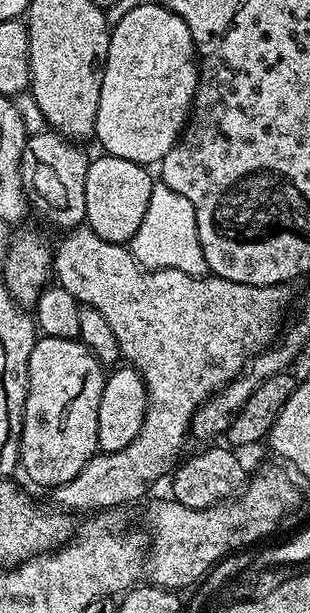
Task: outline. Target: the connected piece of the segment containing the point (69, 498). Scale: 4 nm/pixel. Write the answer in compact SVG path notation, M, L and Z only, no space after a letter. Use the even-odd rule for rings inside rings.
M73 227L67 230L63 236L64 238L57 245L54 245L52 255L55 280L63 289L70 291L70 295L74 295L74 299L79 301L81 306L89 305L90 307L94 307L94 311L100 312L106 319L106 323L110 323L110 328L114 331L114 339L118 339L121 358L131 368L137 369L141 379L144 380L144 386L148 392L148 407L146 409L146 415L142 419L142 427L138 431L138 435L134 435L134 439L130 443L126 443L126 447L122 447L122 451L114 451L113 453L97 452L88 460L86 467L82 467L82 471L78 475L74 475L74 479L70 479L70 483L62 483L51 490L53 497L51 500L59 508L65 511L71 511L76 515L79 515L79 513L92 515L97 511L116 511L119 505L128 505L131 501L138 500L147 491L148 485L154 484L164 472L166 472L165 474L169 472L173 462L181 456L179 453L180 448L184 445L184 440L189 440L192 420L198 411L198 407L202 407L204 400L207 397L215 395L223 385L227 385L228 382L239 377L247 369L248 362L256 354L267 349L269 345L273 344L279 338L282 332L282 322L285 320L284 308L288 305L288 293L284 285L251 285L250 283L234 283L230 279L222 279L215 275L191 277L190 275L186 275L186 271L178 271L177 269L145 269L143 265L138 264L132 258L131 248L125 247L123 244L107 242L106 239L100 238L95 234L95 231L87 227Z

